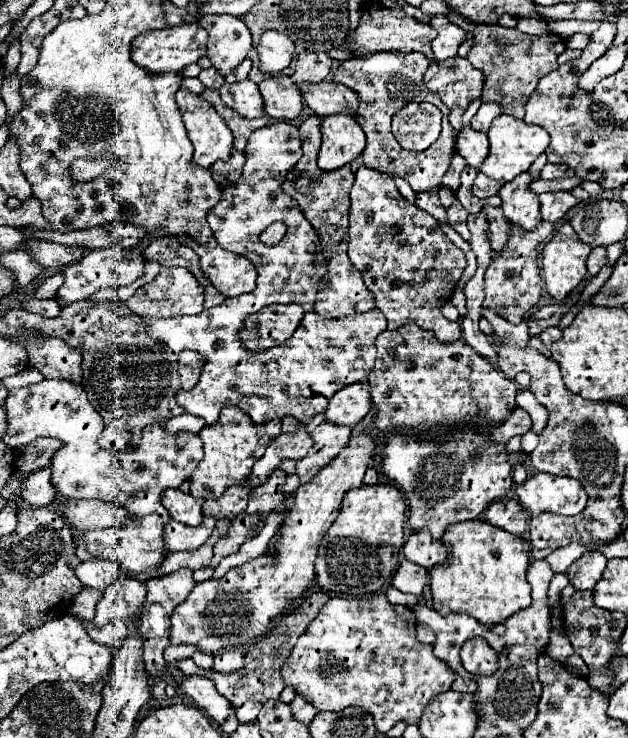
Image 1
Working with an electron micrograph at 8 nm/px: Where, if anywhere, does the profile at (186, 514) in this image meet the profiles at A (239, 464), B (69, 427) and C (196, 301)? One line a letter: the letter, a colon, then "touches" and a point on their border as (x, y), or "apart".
A: touches (197, 496)
B: touches (163, 504)
C: apart

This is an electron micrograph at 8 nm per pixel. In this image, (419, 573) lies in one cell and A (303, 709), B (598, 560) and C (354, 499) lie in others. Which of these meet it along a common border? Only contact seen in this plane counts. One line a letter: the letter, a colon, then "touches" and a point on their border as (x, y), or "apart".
A: apart
B: apart
C: touches (394, 570)

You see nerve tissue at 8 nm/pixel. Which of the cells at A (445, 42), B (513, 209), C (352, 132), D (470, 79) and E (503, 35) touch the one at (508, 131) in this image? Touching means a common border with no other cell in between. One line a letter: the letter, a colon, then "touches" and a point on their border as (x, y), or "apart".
A: apart
B: touches (515, 177)
C: apart
D: apart
E: touches (512, 116)

